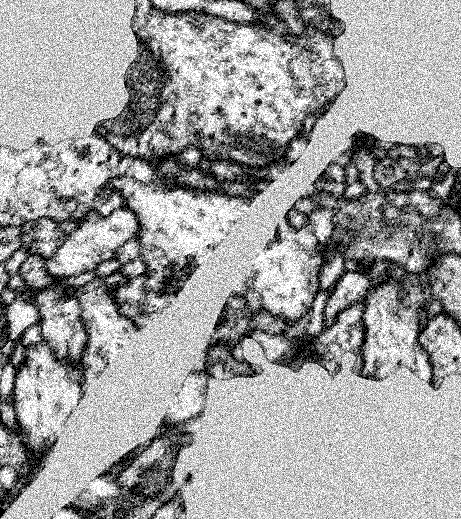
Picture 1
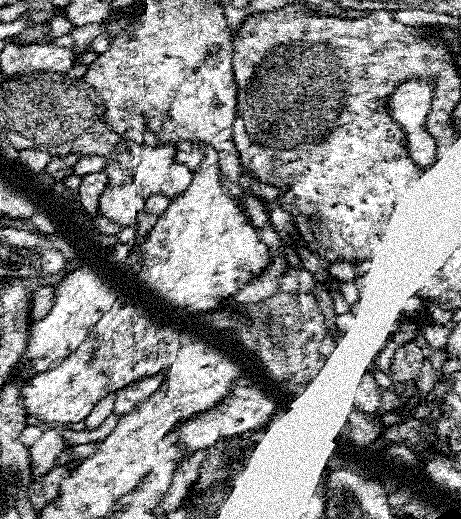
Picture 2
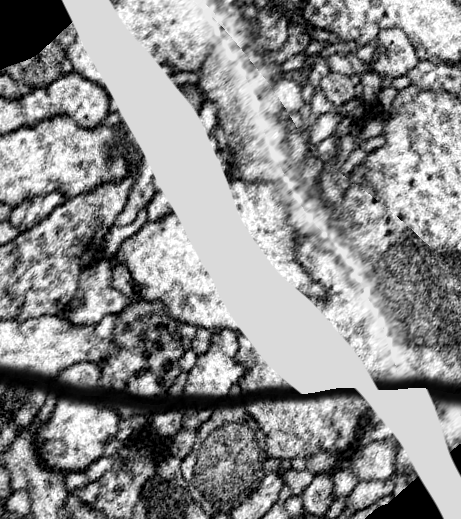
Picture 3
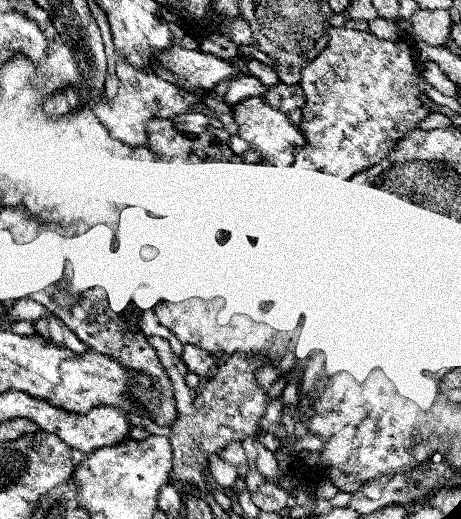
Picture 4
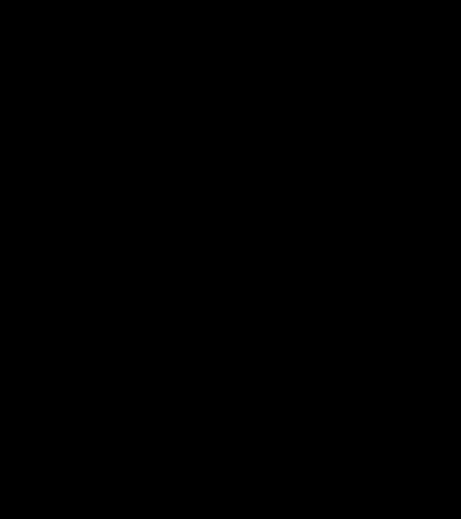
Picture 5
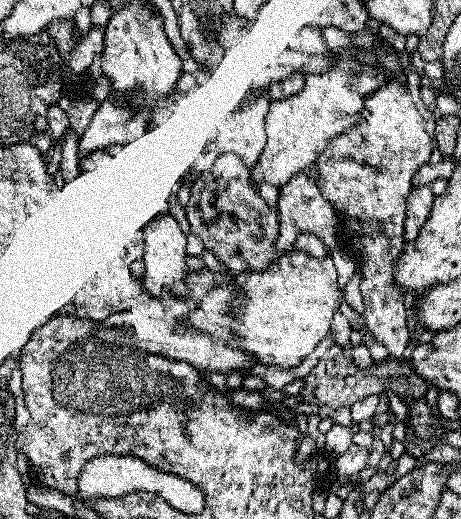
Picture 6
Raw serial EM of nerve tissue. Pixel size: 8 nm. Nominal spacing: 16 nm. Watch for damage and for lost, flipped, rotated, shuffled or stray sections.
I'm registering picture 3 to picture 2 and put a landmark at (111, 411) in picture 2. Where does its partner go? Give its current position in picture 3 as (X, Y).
(9, 222)

